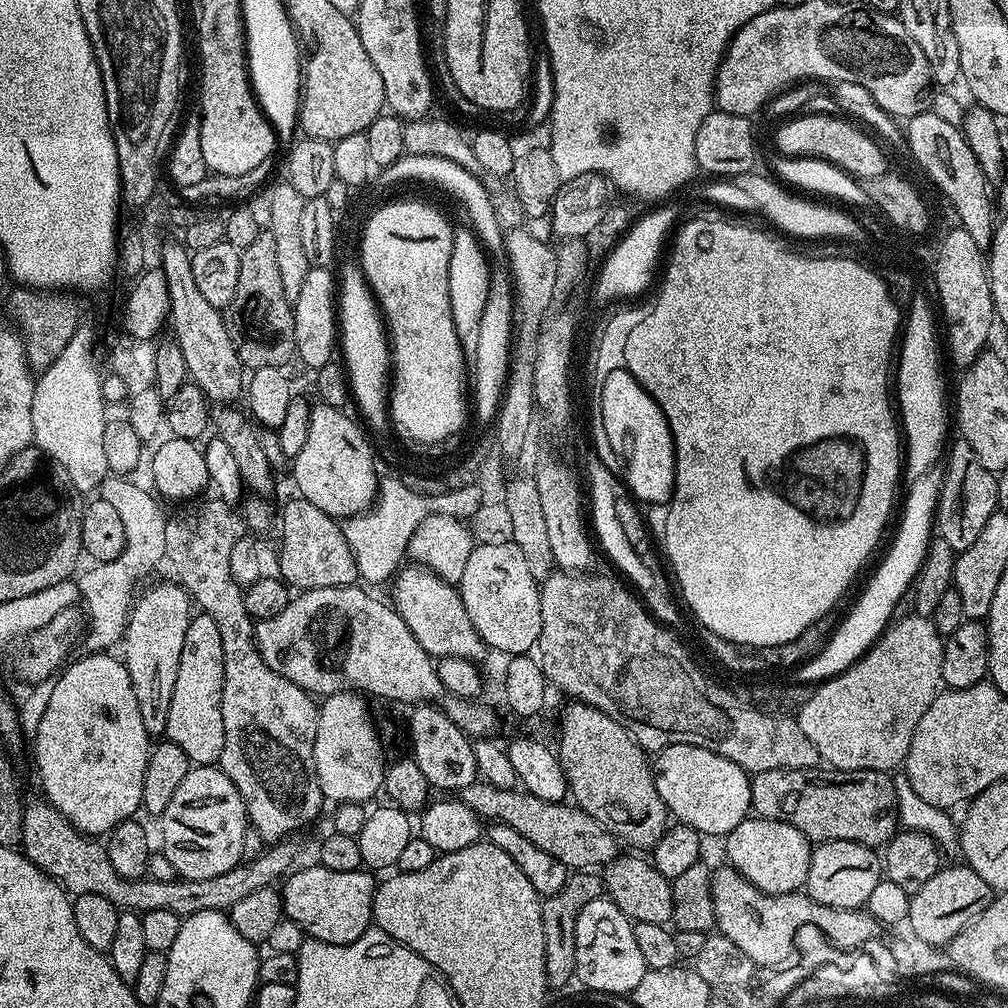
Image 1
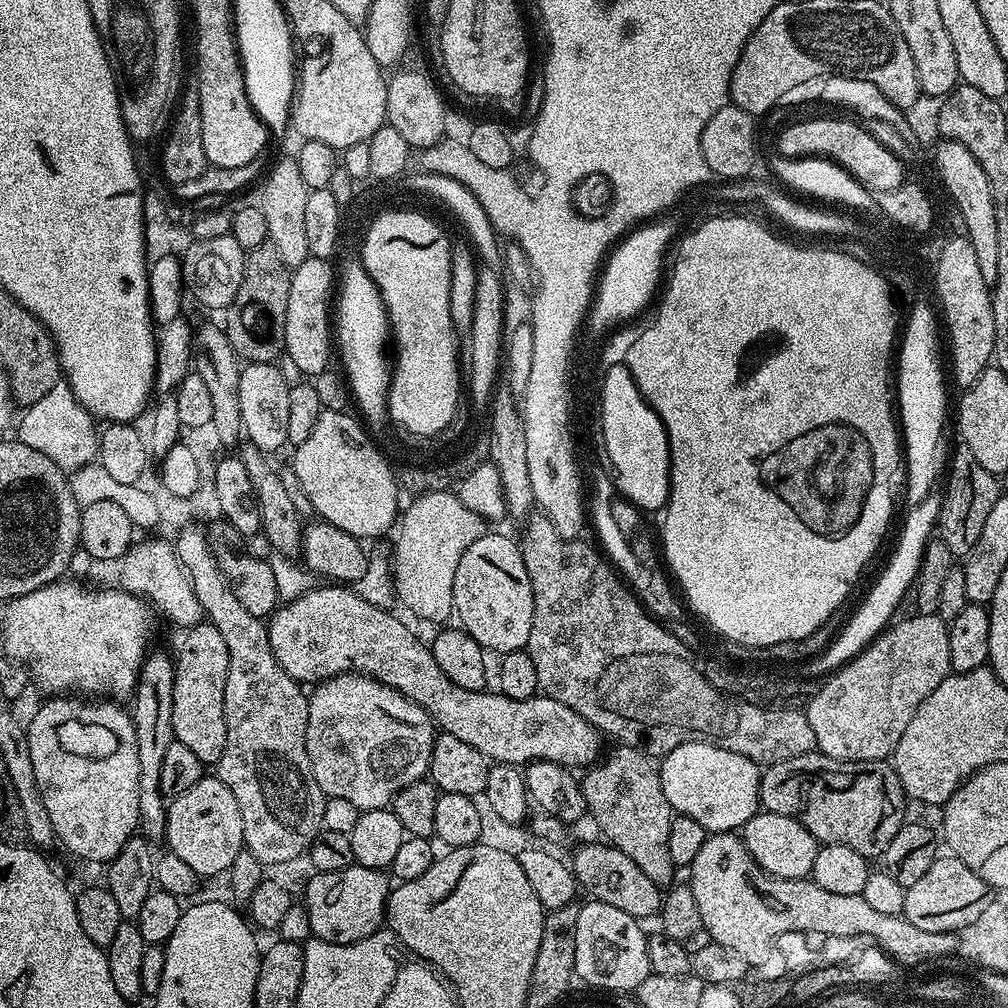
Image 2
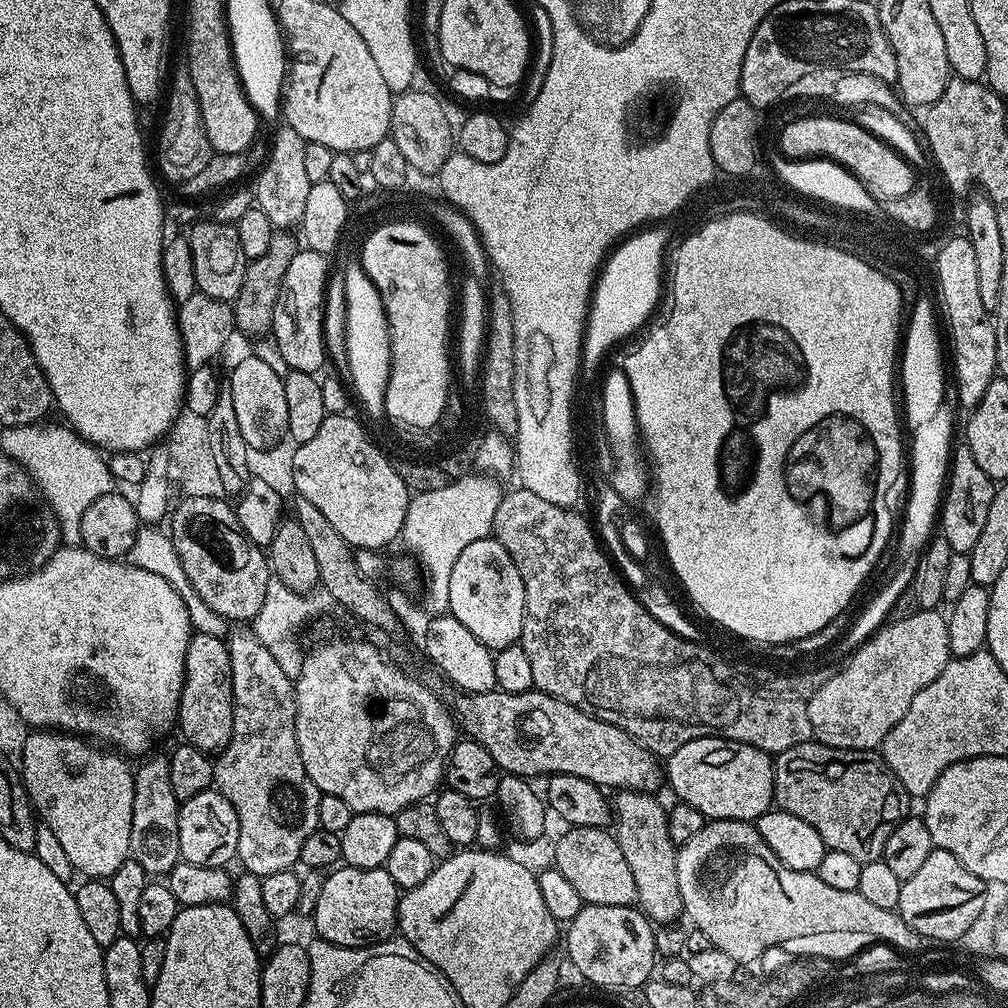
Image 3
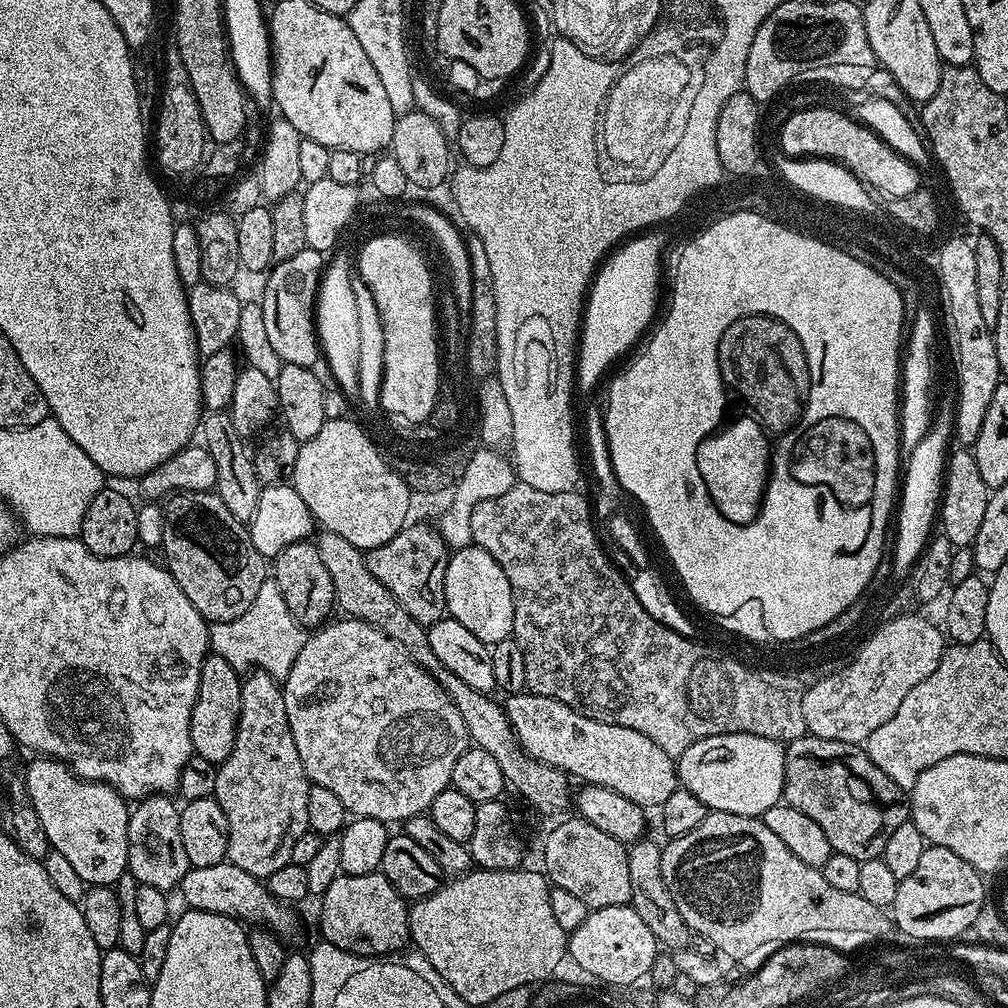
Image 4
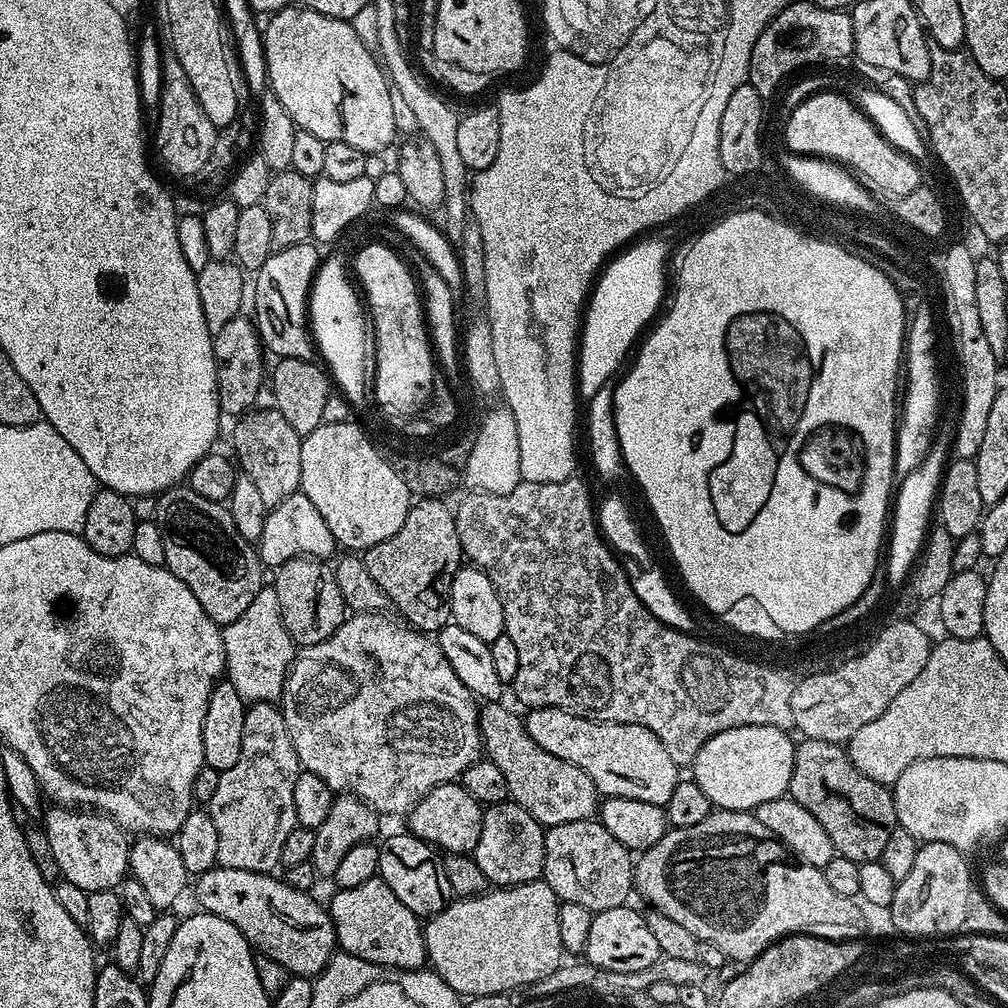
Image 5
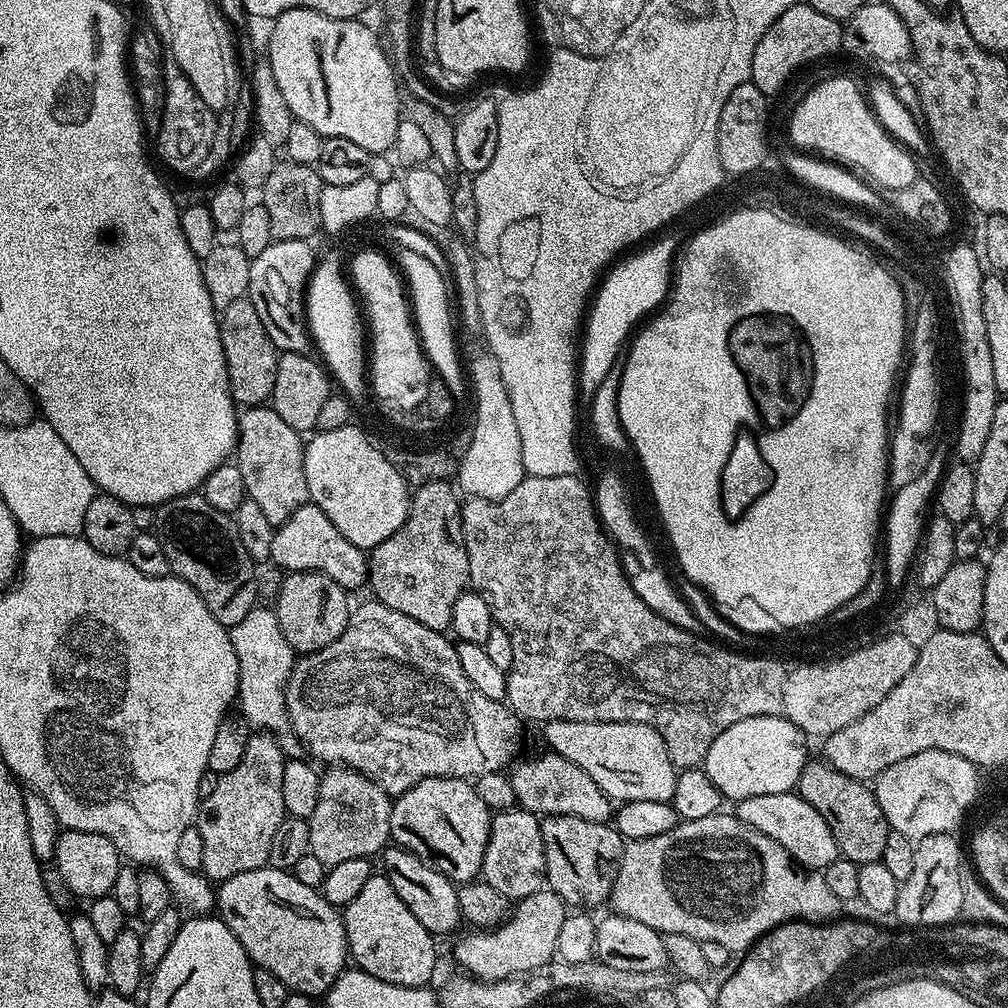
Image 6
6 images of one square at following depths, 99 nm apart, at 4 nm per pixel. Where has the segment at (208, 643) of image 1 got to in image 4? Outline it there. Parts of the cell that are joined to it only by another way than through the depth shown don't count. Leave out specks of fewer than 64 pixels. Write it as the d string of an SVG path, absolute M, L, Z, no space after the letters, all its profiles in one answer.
M209 654L202 662L202 674L198 682L198 698L194 702L194 714L190 716L190 742L195 755L206 758L206 762L219 765L226 758L230 758L230 750L234 750L234 742L238 734L238 722L240 721L240 707L242 706L242 690L240 685L242 676L226 658L217 654Z

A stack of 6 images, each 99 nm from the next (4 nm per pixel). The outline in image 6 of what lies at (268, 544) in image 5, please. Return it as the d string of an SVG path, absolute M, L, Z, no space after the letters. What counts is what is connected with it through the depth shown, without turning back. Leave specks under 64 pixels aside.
M311 502L294 510L289 520L276 528L271 563L284 568L285 573L321 572L345 590L363 589L368 578L368 556L365 549L342 538L342 534L338 534L338 526L334 526L324 511Z

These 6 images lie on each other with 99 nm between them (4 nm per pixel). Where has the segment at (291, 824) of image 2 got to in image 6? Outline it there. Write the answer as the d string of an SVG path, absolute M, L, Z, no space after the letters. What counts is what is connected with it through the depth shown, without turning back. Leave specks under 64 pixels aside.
M257 731L249 735L242 762L221 774L210 798L200 801L194 827L202 834L202 872L209 881L229 880L234 874L267 865L274 830L278 830L286 815L282 802L285 759L279 739L266 731Z

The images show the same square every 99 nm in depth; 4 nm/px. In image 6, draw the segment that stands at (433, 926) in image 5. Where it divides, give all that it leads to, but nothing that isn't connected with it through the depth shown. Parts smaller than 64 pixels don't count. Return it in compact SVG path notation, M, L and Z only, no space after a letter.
M551 890L517 900L504 923L487 930L469 931L469 936L462 937L456 944L456 960L467 975L477 980L509 979L534 973L554 960L558 930L562 930L565 915L564 899Z

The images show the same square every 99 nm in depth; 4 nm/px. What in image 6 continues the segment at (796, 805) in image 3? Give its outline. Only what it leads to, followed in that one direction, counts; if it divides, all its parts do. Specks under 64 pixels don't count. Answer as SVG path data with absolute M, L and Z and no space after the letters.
M812 758L804 765L800 775L798 795L806 802L810 802L810 806L814 806L814 810L818 810L818 814L822 814L826 826L830 826L830 834L834 834L834 842L843 859L858 865L869 864L875 860L880 861L890 829L882 814L882 806L878 806L875 791L865 781L850 778L846 774L842 774L842 770L834 770L834 766L823 758L817 758L817 760Z

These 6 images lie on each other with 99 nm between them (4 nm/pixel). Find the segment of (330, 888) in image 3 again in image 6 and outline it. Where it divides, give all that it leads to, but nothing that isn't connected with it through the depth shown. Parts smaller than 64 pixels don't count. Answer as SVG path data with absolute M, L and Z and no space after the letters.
M373 874L366 882L366 886L362 886L361 892L354 897L354 902L350 902L342 910L342 915L348 950L354 964L356 960L355 967L359 971L374 978L382 978L382 982L390 982L394 986L423 988L429 983L428 979L436 972L437 941L432 933L426 930L426 926L422 926L422 922L418 922L418 918L414 918L414 914L406 910L406 902L398 898L394 886L390 886L387 875Z

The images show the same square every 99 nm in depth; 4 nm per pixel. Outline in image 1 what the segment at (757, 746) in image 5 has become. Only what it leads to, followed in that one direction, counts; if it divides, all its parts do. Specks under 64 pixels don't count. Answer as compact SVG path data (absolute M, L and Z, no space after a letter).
M671 744L669 748L659 749L651 761L652 777L658 786L658 794L662 794L662 802L668 808L669 813L679 823L689 824L694 830L700 832L701 837L727 836L738 822L749 819L752 803L750 802L750 786L752 781L749 773L742 770L730 758L722 758L722 754L714 754L705 748L690 746L689 744Z

